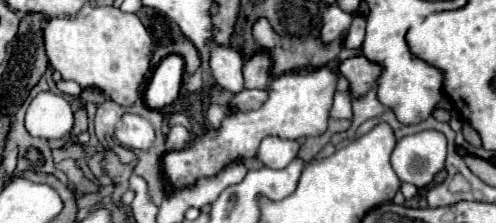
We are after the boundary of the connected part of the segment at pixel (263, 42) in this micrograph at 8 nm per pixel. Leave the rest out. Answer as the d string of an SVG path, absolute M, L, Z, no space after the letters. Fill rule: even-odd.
M262 17L262 19L258 19L258 21L254 23L254 27L252 27L252 37L254 37L258 49L262 49L262 51L272 51L278 33L276 33L276 31L268 25L268 21Z

